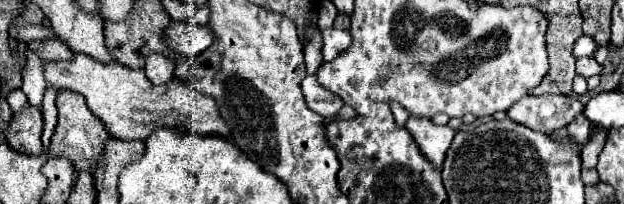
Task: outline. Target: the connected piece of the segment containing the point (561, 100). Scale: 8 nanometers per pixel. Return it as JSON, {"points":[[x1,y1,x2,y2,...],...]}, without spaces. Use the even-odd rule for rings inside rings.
{"points":[[555,94,525,96,507,110,511,120,547,136,569,126,581,112,583,104,577,98]]}

